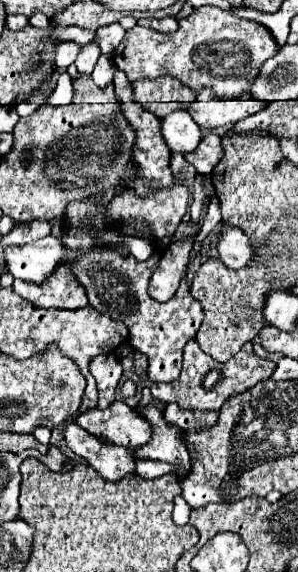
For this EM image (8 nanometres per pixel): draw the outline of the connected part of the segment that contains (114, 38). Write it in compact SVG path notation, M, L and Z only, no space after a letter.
M113 23L113 25L109 25L109 27L97 29L93 43L97 43L97 45L101 47L101 53L113 53L115 47L121 43L123 35L125 35L125 29L123 29L121 25Z

